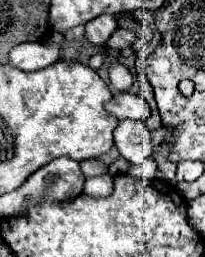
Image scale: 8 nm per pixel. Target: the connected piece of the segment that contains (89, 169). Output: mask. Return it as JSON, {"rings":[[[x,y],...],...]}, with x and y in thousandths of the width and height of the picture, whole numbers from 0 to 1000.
{"rings":[[[410,623],[390,638],[390,654],[400,654],[400,669],[410,669],[420,693],[429,685],[488,685],[488,677],[517,677],[527,669],[527,646],[498,638],[488,623]]]}

